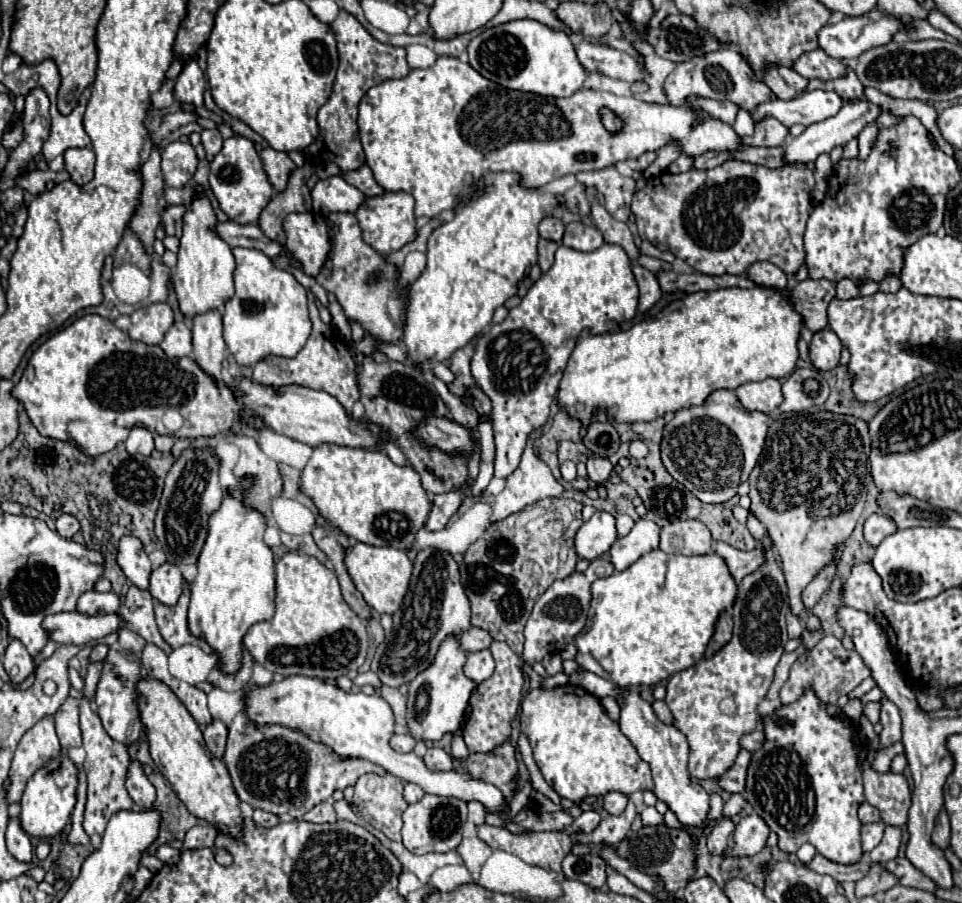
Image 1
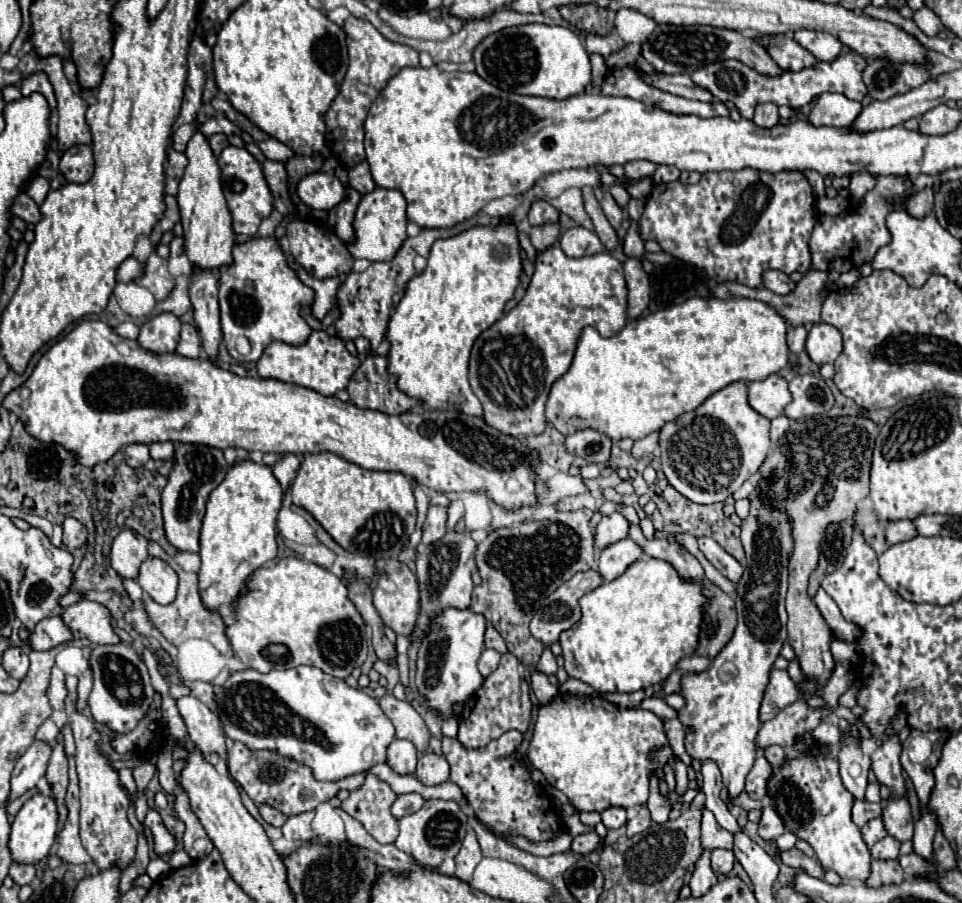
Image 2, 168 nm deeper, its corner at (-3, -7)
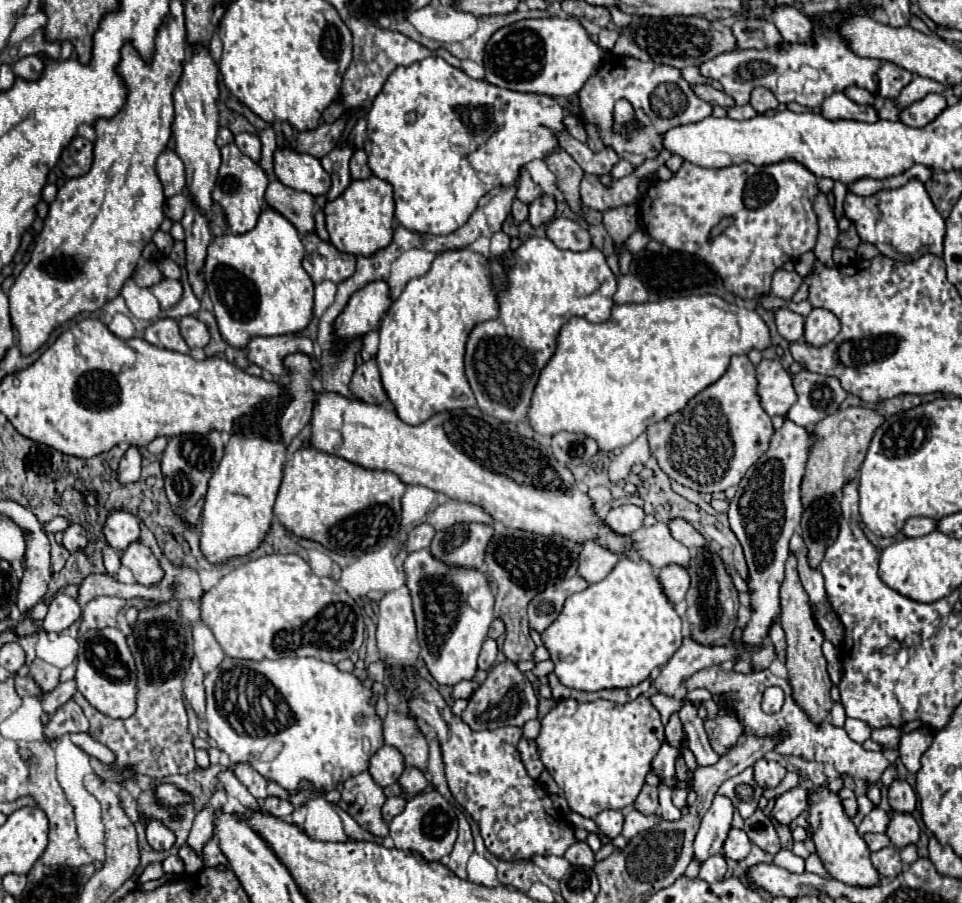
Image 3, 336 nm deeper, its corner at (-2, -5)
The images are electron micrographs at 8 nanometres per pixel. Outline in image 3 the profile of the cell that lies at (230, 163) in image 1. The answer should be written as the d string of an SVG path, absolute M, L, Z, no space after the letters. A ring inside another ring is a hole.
M234 143L222 147L222 165L220 165L220 179L212 191L214 201L224 207L226 221L232 233L246 233L256 227L256 221L264 209L264 193L268 187L268 177L262 167L246 157Z

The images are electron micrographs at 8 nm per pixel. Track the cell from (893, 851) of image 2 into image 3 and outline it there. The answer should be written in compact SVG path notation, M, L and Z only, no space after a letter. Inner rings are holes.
M870 833L870 835L864 835L864 839L866 839L866 843L868 843L872 853L890 845L890 839L884 833Z

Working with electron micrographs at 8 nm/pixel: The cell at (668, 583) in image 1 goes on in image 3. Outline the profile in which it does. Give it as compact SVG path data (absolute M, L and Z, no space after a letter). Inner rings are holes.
M620 559L606 579L566 599L562 615L558 615L558 619L542 633L542 639L552 653L552 661L556 665L554 673L562 685L584 691L600 691L612 687L636 687L648 679L654 667L664 667L668 663L668 659L680 649L684 637L682 619L678 617L672 601L664 595L660 581L652 573L652 565L644 559Z

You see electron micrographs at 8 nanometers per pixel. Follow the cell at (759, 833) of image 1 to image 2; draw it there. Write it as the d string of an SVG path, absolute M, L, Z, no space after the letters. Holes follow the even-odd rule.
M767 805L763 809L761 821L759 821L759 835L769 841L769 839L777 839L783 831L785 831L783 819L779 817L779 813L775 813L773 805Z

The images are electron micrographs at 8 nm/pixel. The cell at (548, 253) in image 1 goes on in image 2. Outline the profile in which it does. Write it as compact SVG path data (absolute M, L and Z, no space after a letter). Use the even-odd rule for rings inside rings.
M539 225L539 227L531 227L529 229L529 237L531 243L537 251L543 251L551 245L555 245L559 241L559 225Z

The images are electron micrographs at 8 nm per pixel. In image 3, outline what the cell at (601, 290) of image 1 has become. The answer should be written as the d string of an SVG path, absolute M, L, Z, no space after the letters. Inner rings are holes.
M530 237L522 243L514 253L516 265L508 271L510 287L500 291L500 317L494 321L484 321L476 325L468 337L466 345L466 377L474 391L476 403L480 411L486 415L494 415L504 423L522 423L528 421L530 399L538 377L546 363L556 353L558 333L572 317L582 317L590 323L606 323L610 319L614 307L616 293L616 275L610 271L606 257L602 251L592 247L584 253L572 253L558 249L546 237Z

